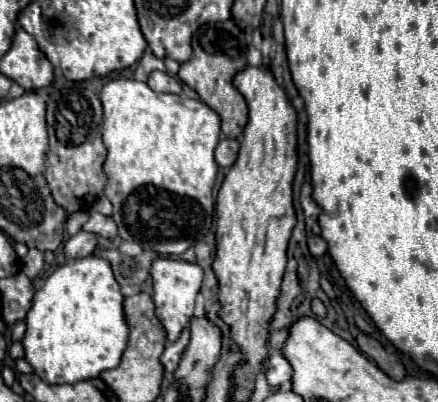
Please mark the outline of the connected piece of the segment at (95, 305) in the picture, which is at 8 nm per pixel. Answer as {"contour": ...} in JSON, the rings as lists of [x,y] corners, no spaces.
{"contour":[[[99,256],[79,258],[59,266],[45,280],[45,286],[35,292],[25,322],[25,360],[47,384],[71,384],[97,378],[103,370],[115,368],[129,336],[121,288],[111,264]]]}

